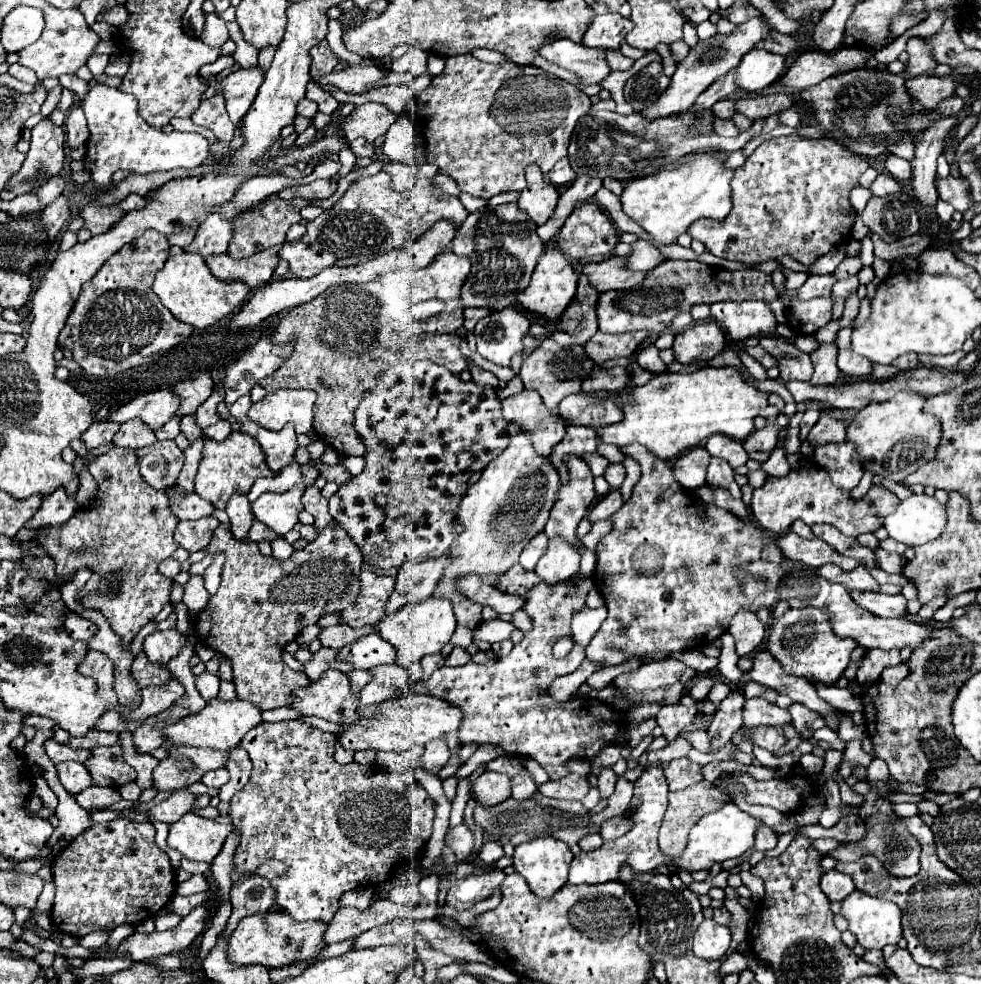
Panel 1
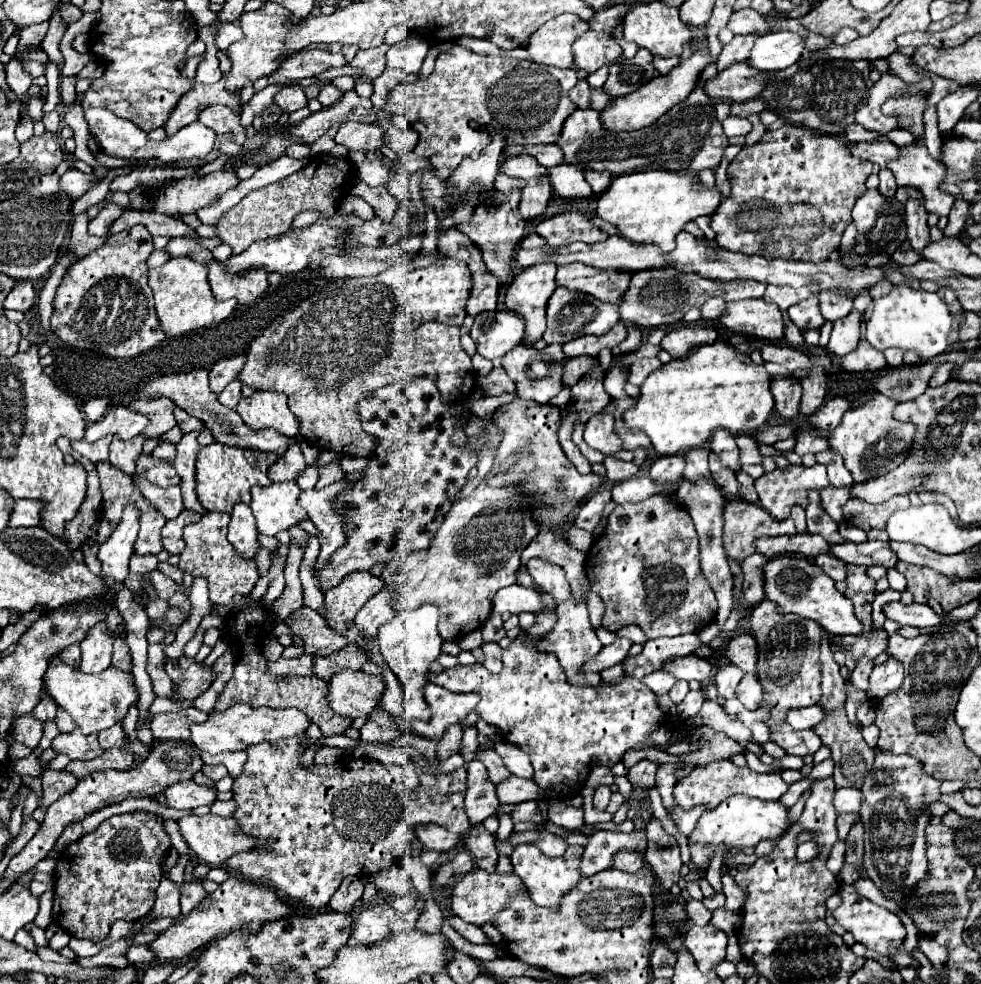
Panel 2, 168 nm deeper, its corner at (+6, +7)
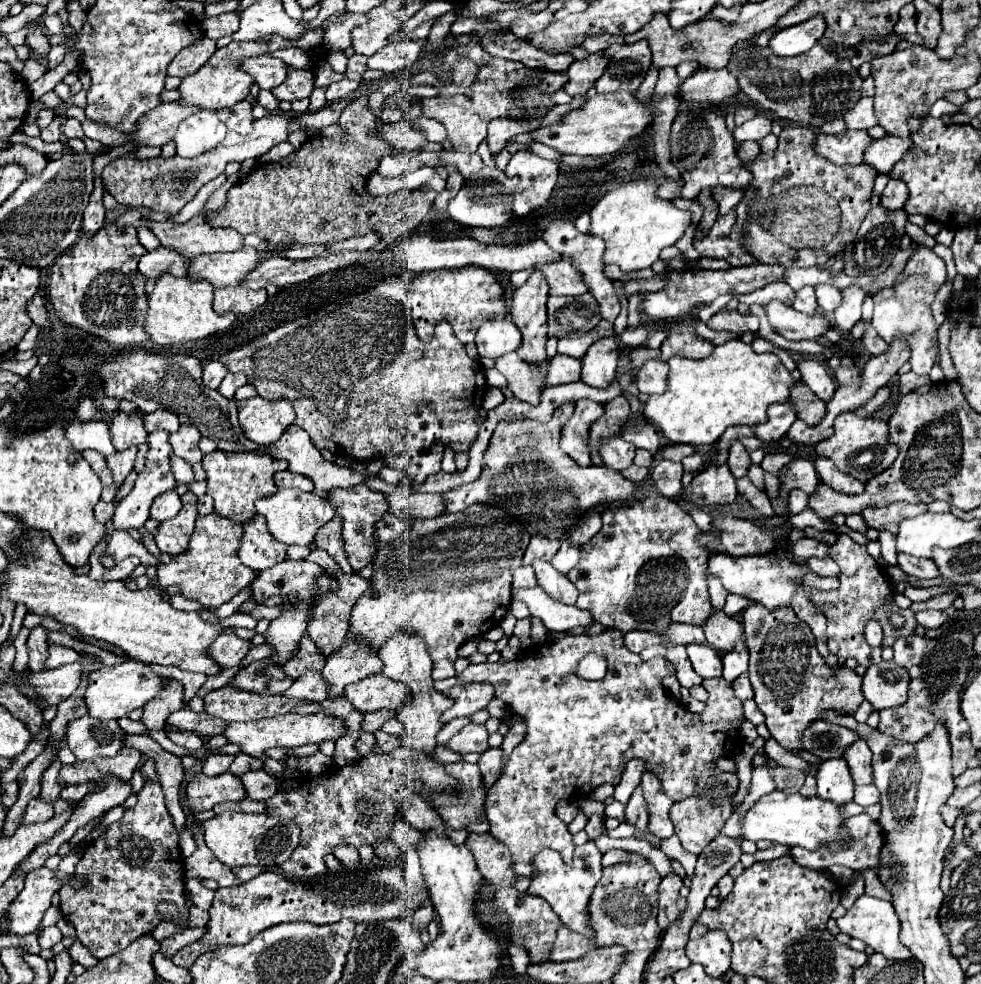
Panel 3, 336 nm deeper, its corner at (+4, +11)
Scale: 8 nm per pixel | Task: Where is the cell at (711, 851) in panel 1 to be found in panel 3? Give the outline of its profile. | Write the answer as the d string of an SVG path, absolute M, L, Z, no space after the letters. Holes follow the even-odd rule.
M774 790L772 794L762 796L752 804L746 812L746 820L742 824L742 838L758 842L778 842L788 846L802 846L806 850L816 850L822 842L838 842L846 840L848 834L842 828L844 820L840 818L840 808L826 800L818 798L802 798L800 794L784 794Z

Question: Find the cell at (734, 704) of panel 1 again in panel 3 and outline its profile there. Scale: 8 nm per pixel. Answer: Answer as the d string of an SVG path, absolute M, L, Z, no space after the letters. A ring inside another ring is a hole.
M738 644L738 648L734 648L734 652L728 652L724 658L722 658L722 664L724 664L724 672L722 672L722 678L732 684L742 672L748 670L748 650L744 644Z

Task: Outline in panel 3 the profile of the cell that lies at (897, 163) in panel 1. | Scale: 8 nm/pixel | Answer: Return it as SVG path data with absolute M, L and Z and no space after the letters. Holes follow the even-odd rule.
M848 130L844 134L820 134L818 154L826 156L834 164L862 164L866 148L872 144L872 136L866 130Z

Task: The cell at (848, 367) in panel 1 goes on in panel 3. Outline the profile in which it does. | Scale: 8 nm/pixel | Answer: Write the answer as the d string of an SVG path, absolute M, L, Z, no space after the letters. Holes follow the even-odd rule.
M850 288L850 292L842 292L842 308L836 312L836 330L846 334L854 328L854 324L862 316L862 288Z

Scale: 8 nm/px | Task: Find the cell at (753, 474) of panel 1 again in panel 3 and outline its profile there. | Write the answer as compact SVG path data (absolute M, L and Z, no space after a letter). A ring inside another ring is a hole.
M752 464L748 470L747 476L756 487L760 488L762 491L765 490L764 470L760 465Z

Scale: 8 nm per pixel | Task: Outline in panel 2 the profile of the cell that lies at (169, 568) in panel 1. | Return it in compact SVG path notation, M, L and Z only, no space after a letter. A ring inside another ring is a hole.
M132 556L130 558L130 572L132 574L148 574L152 570L156 570L158 560L156 556Z

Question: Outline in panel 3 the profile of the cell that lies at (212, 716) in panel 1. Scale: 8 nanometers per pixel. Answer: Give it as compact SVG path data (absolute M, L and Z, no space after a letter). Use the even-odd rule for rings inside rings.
M322 712L318 714L280 714L280 716L272 716L272 718L260 718L260 720L252 720L252 722L230 722L222 736L228 738L228 742L238 744L242 748L242 752L260 758L264 762L264 770L271 776L281 777L283 773L282 765L279 761L268 758L264 754L264 750L274 748L274 746L284 746L284 748L294 748L294 746L302 746L308 742L320 744L322 740L336 740L340 734L344 732L344 724L338 718L326 716Z

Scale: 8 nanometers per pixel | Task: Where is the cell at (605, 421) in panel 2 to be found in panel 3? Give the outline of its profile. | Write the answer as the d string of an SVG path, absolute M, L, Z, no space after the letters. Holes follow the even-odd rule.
M614 434L614 436L602 440L600 456L604 460L604 466L620 470L620 468L628 468L632 464L634 450L636 450L634 444L626 442L620 434Z

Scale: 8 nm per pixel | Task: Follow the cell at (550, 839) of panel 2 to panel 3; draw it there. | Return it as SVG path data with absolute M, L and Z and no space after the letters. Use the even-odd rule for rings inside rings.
M608 630L592 638L568 636L566 640L536 646L534 652L522 652L516 660L508 660L504 664L470 664L464 672L456 674L456 678L464 682L490 682L496 688L496 698L508 704L512 712L528 724L524 740L514 748L502 776L488 790L486 800L490 834L510 850L512 870L518 876L530 876L530 860L544 848L560 852L566 862L572 860L572 834L564 822L558 822L558 816L554 814L558 800L580 800L600 784L618 784L622 768L630 758L646 760L650 770L662 780L662 788L672 800L682 800L682 796L690 796L690 792L700 792L702 784L706 784L710 776L722 776L722 780L730 780L730 784L738 780L736 774L726 774L712 766L714 758L732 754L740 746L738 718L742 716L742 702L734 696L732 686L728 686L722 677L703 679L702 686L707 687L709 693L708 702L702 714L692 714L678 700L674 702L666 696L660 682L672 675L675 675L675 667L668 658L656 656L646 662L640 660L638 654L624 648L622 632L618 630ZM592 650L606 656L608 674L604 680L578 680L578 676L574 676L574 664L582 658L582 652Z

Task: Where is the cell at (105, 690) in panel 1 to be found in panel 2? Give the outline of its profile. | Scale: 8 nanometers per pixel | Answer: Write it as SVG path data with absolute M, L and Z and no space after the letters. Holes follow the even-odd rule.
M74 644L74 646L68 646L64 652L60 652L60 660L64 660L66 664L70 664L70 666L78 666L78 662L80 662L80 648Z

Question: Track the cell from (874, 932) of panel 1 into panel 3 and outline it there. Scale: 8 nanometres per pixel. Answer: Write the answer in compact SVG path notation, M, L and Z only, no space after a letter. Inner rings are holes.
M868 894L858 896L858 900L852 904L852 908L848 908L848 912L836 920L840 932L848 934L850 938L858 938L862 942L866 942L874 952L884 954L888 960L910 960L912 952L906 950L906 946L898 940L898 932L900 932L900 920L892 908L892 902L886 900L878 900L872 898Z

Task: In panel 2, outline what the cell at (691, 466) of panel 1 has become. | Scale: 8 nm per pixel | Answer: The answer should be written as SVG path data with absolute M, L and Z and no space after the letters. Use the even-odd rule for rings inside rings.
M676 454L676 456L660 456L650 466L650 478L656 484L674 484L674 482L682 480L684 466L686 466L686 462L684 462L684 458L680 454Z

